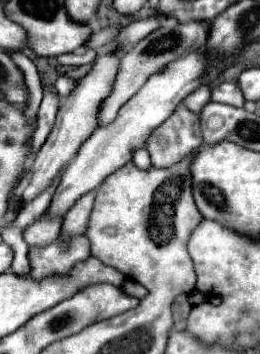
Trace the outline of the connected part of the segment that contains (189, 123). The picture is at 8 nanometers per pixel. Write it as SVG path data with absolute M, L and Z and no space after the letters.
M177 107L171 119L155 129L155 135L147 141L147 151L155 167L167 169L193 153L201 143L203 135L199 129L199 115L185 107Z

